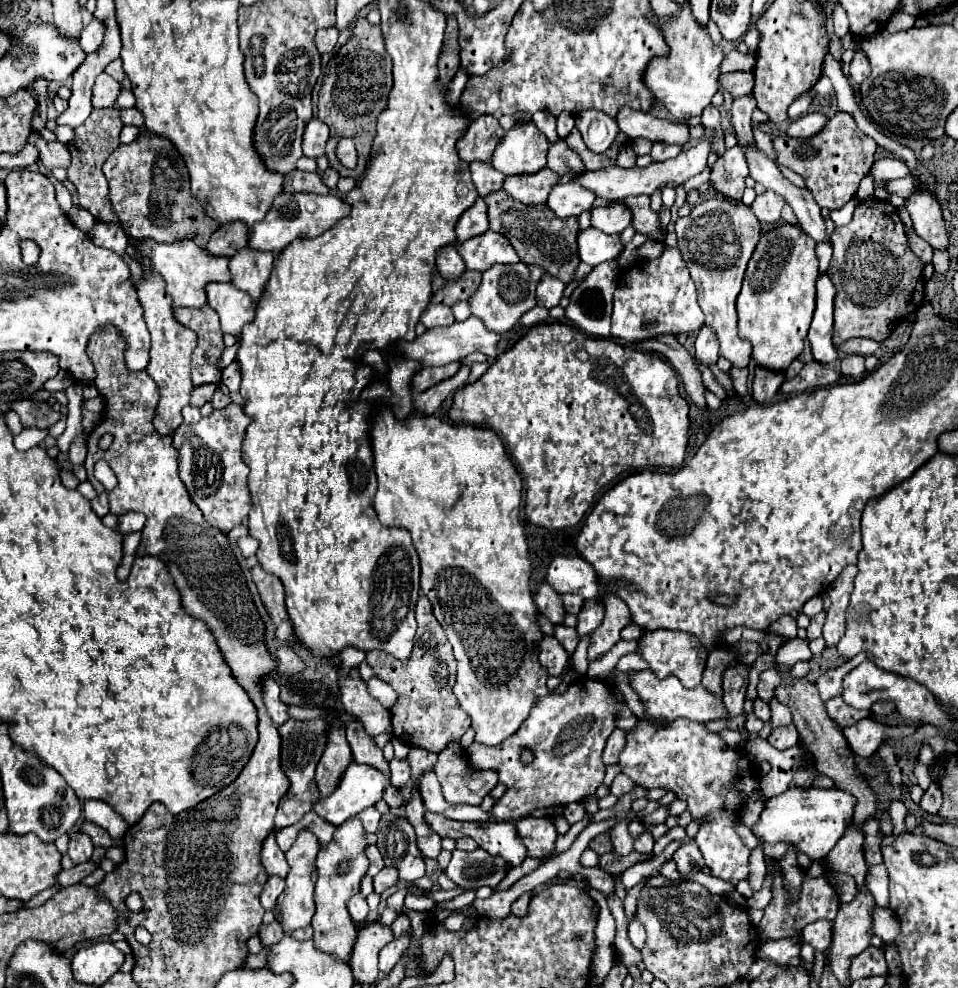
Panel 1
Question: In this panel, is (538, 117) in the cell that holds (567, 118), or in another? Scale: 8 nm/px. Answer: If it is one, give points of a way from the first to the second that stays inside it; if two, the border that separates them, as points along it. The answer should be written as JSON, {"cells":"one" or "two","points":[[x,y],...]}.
{"cells":"two","points":[[556,116],[558,135],[561,138]]}

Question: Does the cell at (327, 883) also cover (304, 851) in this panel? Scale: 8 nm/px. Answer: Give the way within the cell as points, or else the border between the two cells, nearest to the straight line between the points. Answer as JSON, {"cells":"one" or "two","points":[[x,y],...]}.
{"cells":"two","points":[[316,869],[315,864],[319,848]]}

